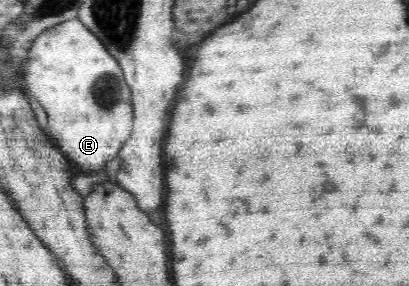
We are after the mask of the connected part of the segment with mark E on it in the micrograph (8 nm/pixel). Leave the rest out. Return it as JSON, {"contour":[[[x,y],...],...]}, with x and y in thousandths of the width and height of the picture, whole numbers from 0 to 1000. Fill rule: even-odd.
{"contour":[[[191,59],[93,122],[68,203],[61,294],[115,399],[117,479],[205,605],[254,594],[325,451],[323,329],[291,220]]]}

